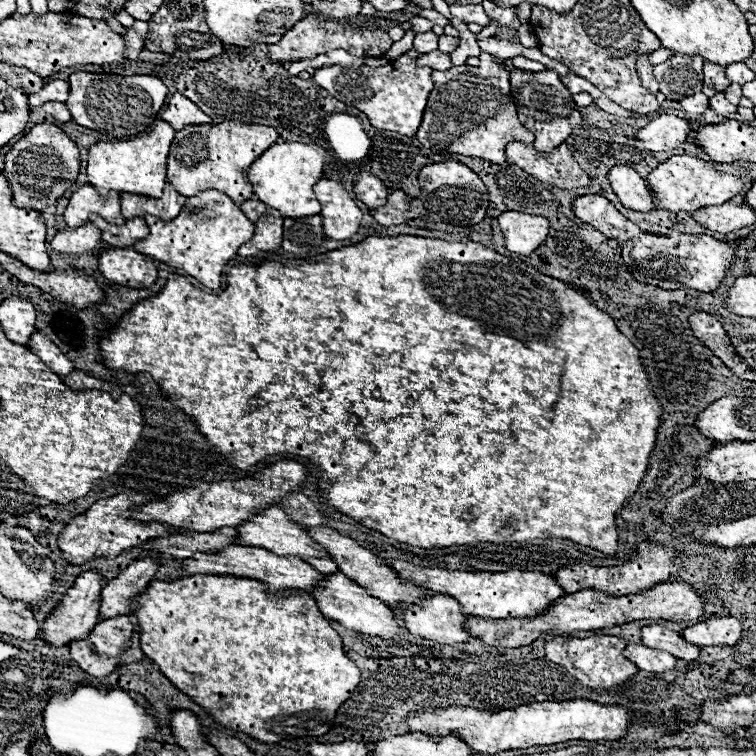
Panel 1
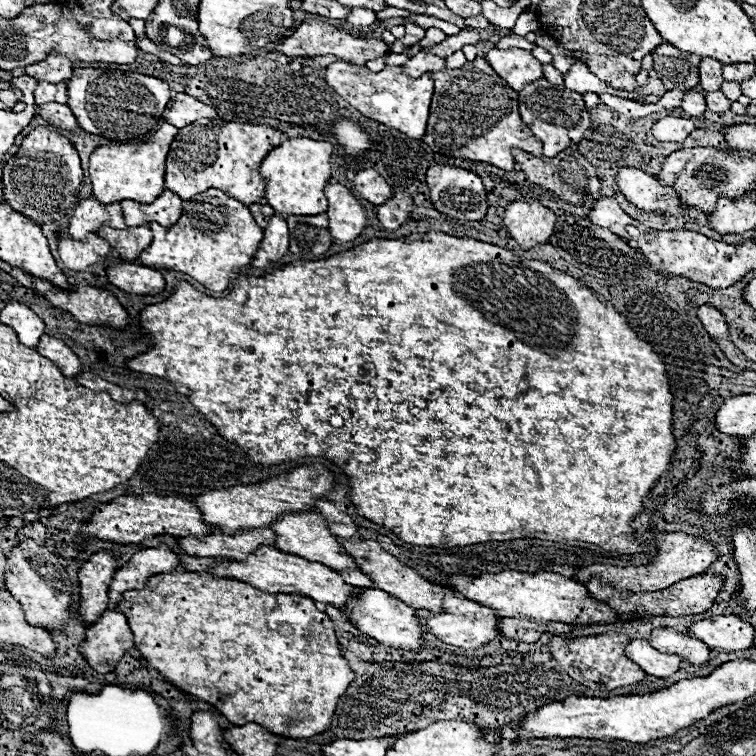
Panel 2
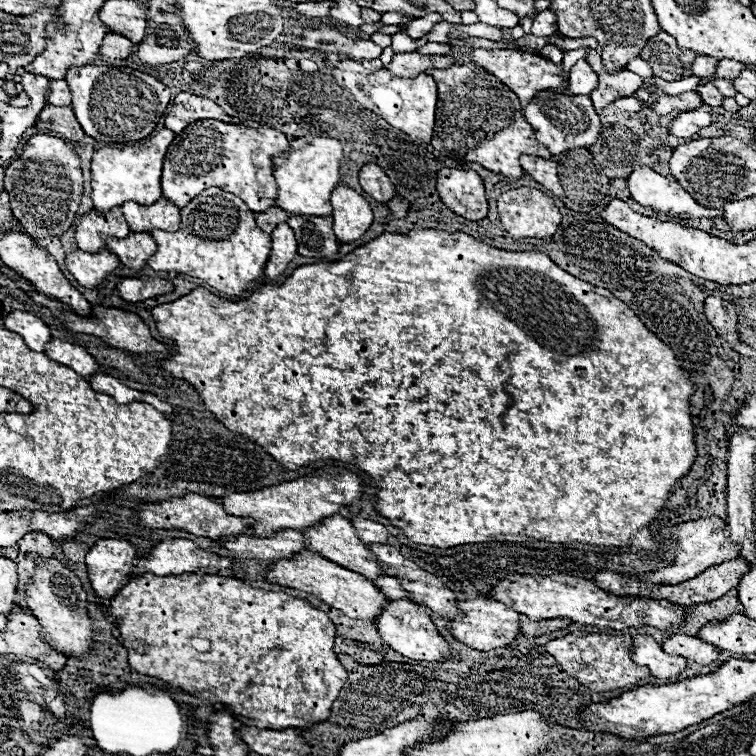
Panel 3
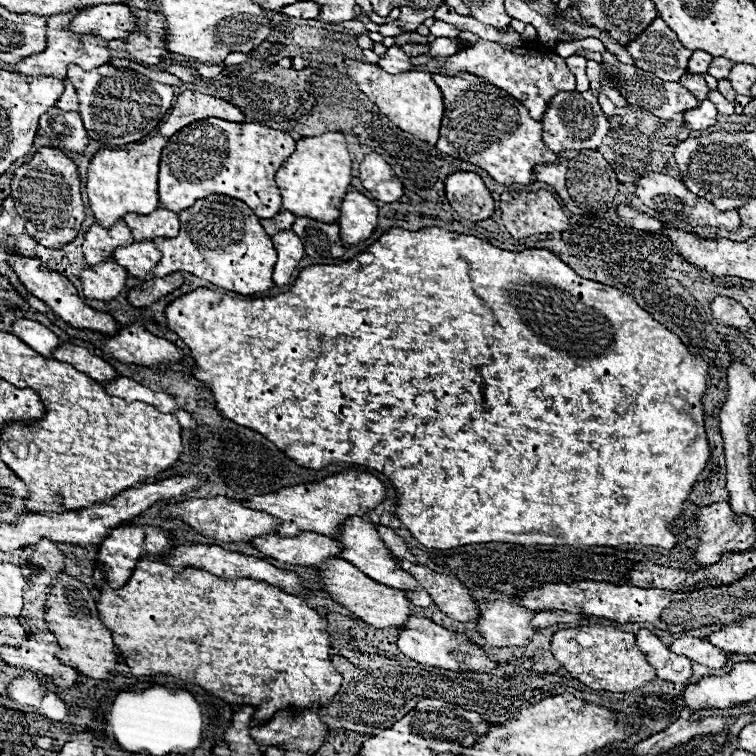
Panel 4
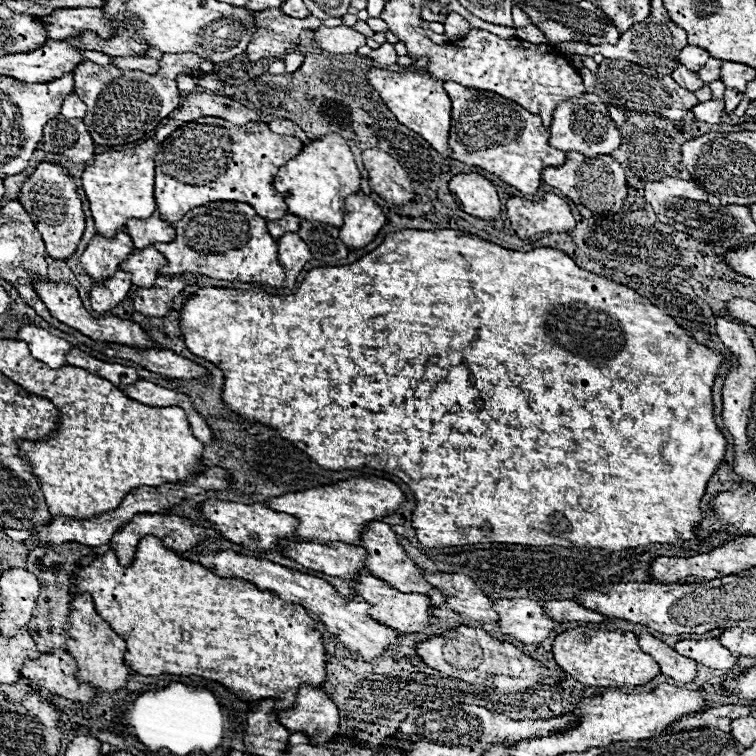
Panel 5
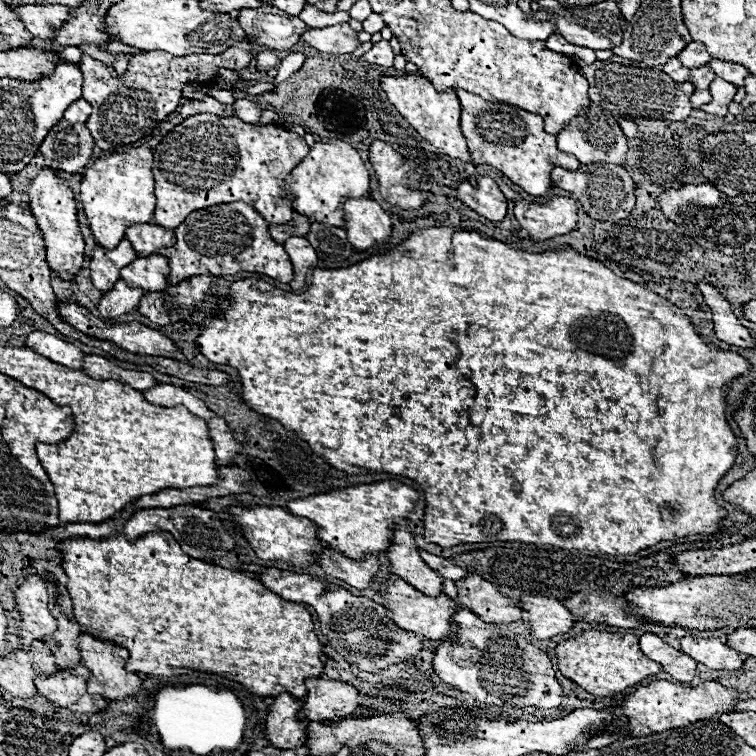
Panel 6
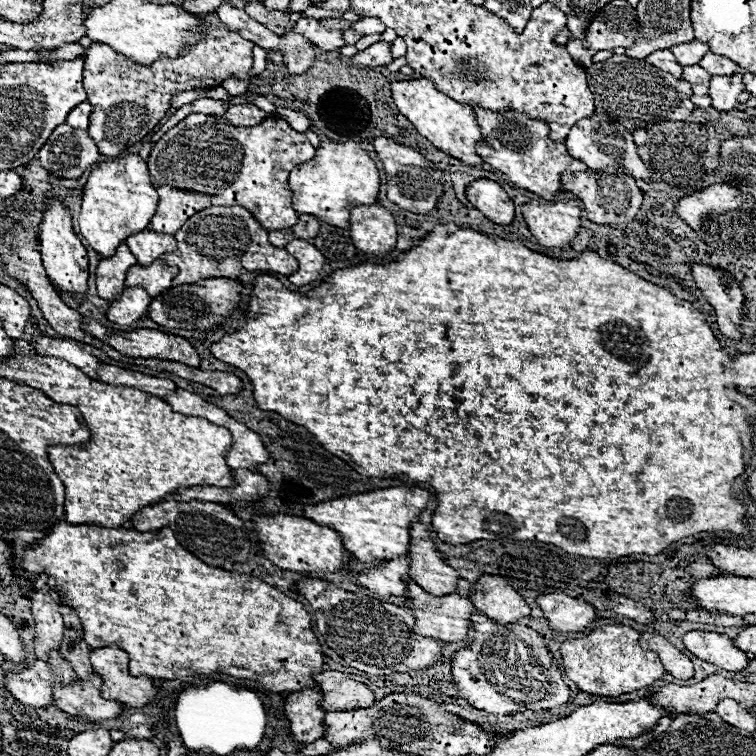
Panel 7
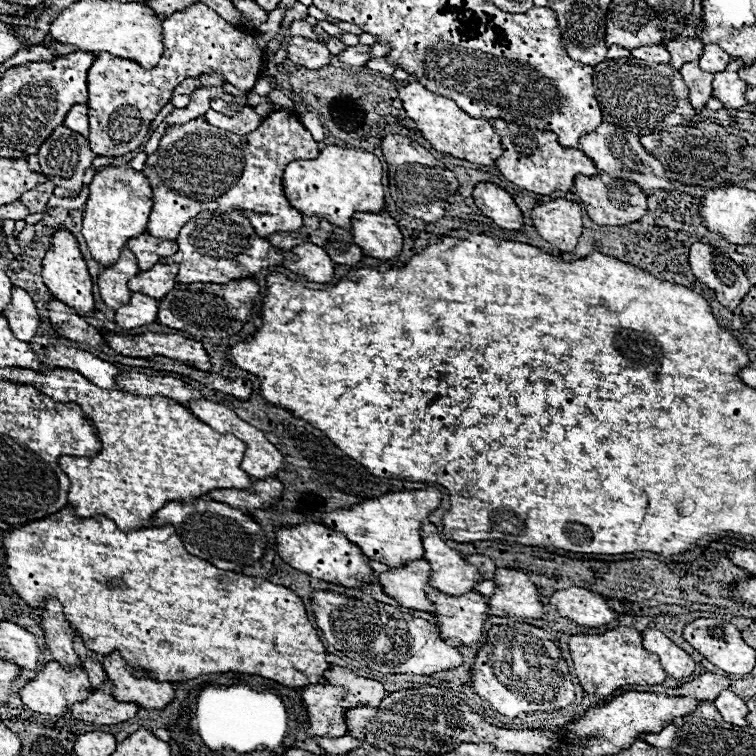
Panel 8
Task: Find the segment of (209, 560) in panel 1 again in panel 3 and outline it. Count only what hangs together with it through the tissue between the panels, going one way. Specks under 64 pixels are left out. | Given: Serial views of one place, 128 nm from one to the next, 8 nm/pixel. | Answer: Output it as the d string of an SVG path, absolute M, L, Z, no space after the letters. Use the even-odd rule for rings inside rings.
M300 552L292 560L278 560L272 564L270 570L264 572L264 576L268 584L280 584L286 588L296 588L296 590L314 594L328 606L342 610L348 618L356 618L364 622L374 622L380 616L384 604L390 602L384 596L384 592L376 584L372 584L368 578L356 572L350 572L348 568L340 568L338 564L332 564L330 560L314 552Z

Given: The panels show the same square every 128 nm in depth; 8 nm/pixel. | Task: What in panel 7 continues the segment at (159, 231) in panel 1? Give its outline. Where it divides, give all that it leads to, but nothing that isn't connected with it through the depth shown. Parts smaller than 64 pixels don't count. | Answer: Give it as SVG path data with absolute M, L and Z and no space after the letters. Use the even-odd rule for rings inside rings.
M240 206L204 208L188 218L174 236L178 240L178 250L172 252L172 256L162 256L168 266L178 266L180 270L174 278L174 286L198 284L208 278L238 278L244 270L272 270L288 276L298 268L298 260L284 248L272 246L268 242L268 232L246 208Z

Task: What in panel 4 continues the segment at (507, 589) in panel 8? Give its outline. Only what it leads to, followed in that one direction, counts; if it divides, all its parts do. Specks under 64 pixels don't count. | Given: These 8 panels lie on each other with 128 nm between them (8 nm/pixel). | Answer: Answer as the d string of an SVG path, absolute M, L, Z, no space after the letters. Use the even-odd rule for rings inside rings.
M400 560L400 568L410 572L428 590L434 604L450 618L458 622L476 622L480 618L478 600L454 576L432 572L430 568L416 566L408 560Z

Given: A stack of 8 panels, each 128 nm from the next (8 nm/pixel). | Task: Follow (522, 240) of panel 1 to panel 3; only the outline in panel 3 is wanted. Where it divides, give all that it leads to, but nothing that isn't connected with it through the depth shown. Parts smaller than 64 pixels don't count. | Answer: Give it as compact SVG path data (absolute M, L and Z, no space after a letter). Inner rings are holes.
M536 188L504 192L498 198L498 214L514 240L554 236L562 222L554 200Z

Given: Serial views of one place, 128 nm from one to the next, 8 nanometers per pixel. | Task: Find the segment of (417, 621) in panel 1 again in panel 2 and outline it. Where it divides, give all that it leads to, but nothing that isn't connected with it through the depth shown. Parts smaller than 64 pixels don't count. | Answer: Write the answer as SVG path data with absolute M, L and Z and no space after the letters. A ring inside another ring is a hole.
M446 596L444 598L444 612L442 614L430 614L424 620L424 630L434 634L436 638L440 638L446 644L466 648L466 650L478 650L478 648L490 644L492 640L496 640L500 636L500 632L498 632L498 620L500 618L502 616L498 616L496 610L492 610L488 606L480 606L474 600L466 600L460 596Z

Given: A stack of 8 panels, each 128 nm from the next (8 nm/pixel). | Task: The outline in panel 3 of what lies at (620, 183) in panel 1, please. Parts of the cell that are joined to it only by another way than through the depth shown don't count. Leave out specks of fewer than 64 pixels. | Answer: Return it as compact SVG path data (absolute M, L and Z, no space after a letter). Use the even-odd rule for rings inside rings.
M636 168L628 176L628 190L638 204L684 220L724 216L722 210L710 210L698 204L674 178L662 176L652 168Z

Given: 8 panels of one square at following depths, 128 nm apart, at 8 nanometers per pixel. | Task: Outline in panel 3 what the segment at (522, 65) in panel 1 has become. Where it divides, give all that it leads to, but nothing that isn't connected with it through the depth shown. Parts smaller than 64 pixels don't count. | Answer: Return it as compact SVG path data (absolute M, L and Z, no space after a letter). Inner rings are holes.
M588 47L566 51L564 54L564 77L568 77L570 68L580 59L586 59Z

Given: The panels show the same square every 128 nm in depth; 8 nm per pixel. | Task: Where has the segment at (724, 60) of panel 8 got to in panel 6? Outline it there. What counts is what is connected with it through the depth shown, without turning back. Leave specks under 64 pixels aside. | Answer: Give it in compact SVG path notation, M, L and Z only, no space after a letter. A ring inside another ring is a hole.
M710 60L708 68L712 68L712 72L716 72L716 76L736 84L736 86L744 86L744 78L748 76L748 70L740 64L734 62L720 62L720 60Z

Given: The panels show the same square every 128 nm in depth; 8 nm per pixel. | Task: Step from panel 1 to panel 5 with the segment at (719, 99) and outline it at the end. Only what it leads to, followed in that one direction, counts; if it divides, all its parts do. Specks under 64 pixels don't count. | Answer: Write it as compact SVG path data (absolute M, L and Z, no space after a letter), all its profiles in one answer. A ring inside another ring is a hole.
M678 64L678 68L670 74L682 88L688 88L690 92L696 92L702 84L700 84L700 78L698 78L698 74L694 74L694 72L688 72L684 66L680 66Z

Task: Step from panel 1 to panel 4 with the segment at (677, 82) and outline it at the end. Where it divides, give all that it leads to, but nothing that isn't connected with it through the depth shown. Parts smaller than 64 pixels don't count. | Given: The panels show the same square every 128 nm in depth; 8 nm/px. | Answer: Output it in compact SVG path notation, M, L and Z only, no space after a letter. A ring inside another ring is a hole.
M660 16L642 34L630 40L626 50L632 54L638 68L656 74L664 82L678 82L692 54L692 50L680 44L678 36Z

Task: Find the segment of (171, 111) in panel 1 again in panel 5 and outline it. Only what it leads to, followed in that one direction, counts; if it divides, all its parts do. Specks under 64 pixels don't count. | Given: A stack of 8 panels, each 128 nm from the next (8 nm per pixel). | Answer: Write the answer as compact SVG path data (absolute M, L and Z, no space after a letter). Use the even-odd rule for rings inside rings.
M196 92L196 94L188 94L180 102L180 108L176 108L176 112L172 112L168 116L166 124L162 124L156 130L154 140L162 142L168 134L172 134L176 128L180 128L180 124L192 122L192 120L202 118L202 116L218 116L218 118L224 118L224 120L236 124L236 126L244 126L248 122L262 122L260 114L238 104L236 100L232 100L228 96Z

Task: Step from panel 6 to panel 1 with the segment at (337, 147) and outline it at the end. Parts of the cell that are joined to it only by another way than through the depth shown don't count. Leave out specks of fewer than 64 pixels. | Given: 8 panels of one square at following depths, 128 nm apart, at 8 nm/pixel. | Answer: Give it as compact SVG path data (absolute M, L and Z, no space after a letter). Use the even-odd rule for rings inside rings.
M284 142L272 144L264 156L260 156L252 168L248 170L248 178L254 186L254 194L266 206L276 208L284 218L304 218L320 214L320 202L312 186L322 178L326 150L318 144L302 144L302 142Z

